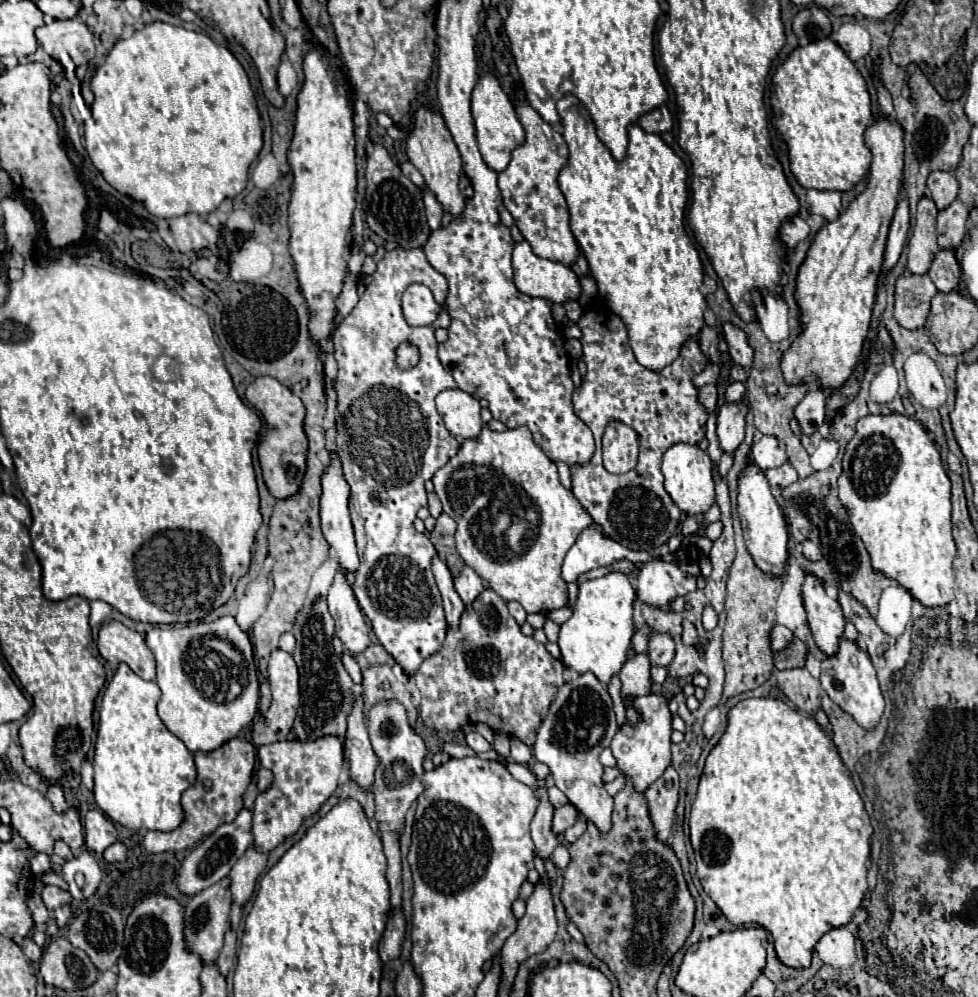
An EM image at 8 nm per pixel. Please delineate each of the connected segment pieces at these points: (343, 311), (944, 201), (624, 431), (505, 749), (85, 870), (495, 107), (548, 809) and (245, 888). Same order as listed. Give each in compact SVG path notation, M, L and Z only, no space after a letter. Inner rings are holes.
M347 276L338 299L336 299L336 317L334 318L334 325L338 325L344 318L352 311L358 303L359 296L357 293L357 282L351 277Z
M934 171L928 177L928 189L930 189L930 199L942 211L956 199L958 181L950 171Z
M608 423L604 437L604 467L610 473L626 473L638 461L638 435L626 423Z
M495 733L493 748L505 758L510 755L510 739L507 735Z
M82 849L82 853L74 855L74 859L66 861L62 871L64 871L62 877L66 879L74 899L92 897L100 885L100 879L102 879L98 861L86 849Z
M492 73L482 75L476 83L476 87L474 87L474 93L472 93L472 119L474 119L478 149L482 153L484 163L492 171L502 173L510 163L510 155L512 155L514 147L520 147L524 143L524 127L520 125L512 103L508 101L506 93L502 91L498 79Z
M538 787L536 797L538 797L540 805L538 805L538 811L532 819L532 841L536 845L536 857L546 861L546 859L550 859L552 851L558 845L558 837L552 831L552 813L554 813L554 809L548 803L546 787Z
M252 847L236 861L236 865L230 871L232 903L242 907L252 897L256 879L264 867L266 867L266 855L254 851Z

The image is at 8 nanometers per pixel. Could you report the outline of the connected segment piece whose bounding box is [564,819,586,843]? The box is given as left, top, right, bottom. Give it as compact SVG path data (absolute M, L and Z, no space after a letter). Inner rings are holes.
M578 819L578 823L572 825L572 827L564 833L564 841L566 841L566 843L574 843L584 831L586 831L586 821L584 821L584 819Z

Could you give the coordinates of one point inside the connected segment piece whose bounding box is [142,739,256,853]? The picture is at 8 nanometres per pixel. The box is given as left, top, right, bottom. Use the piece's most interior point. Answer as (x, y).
(216, 797)

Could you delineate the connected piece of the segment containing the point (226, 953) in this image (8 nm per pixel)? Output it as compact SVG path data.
M228 929L226 943L224 943L224 947L220 951L220 957L218 957L218 963L216 963L222 977L228 977L228 973L230 973L230 969L234 965L234 953L236 953L236 933Z

